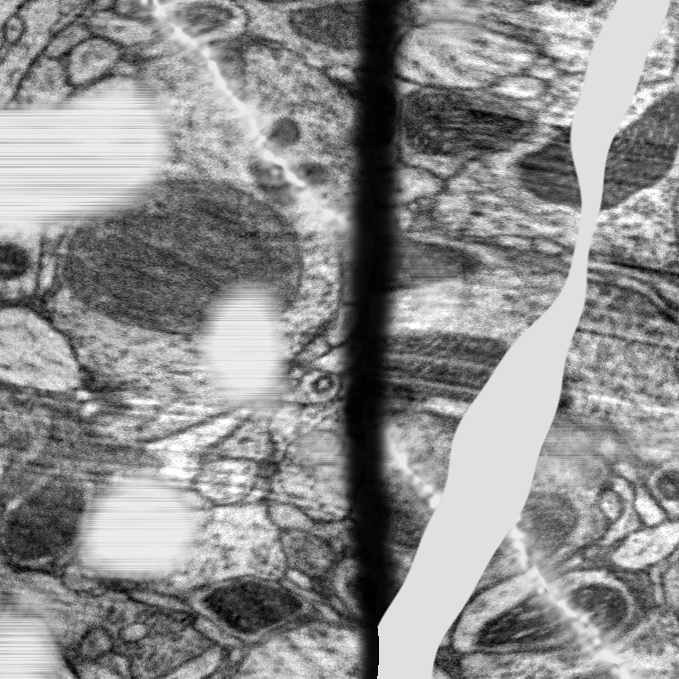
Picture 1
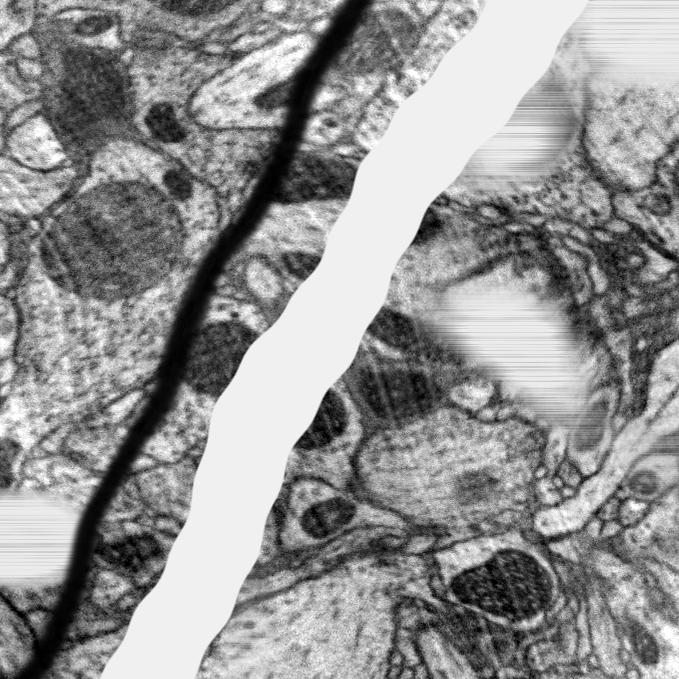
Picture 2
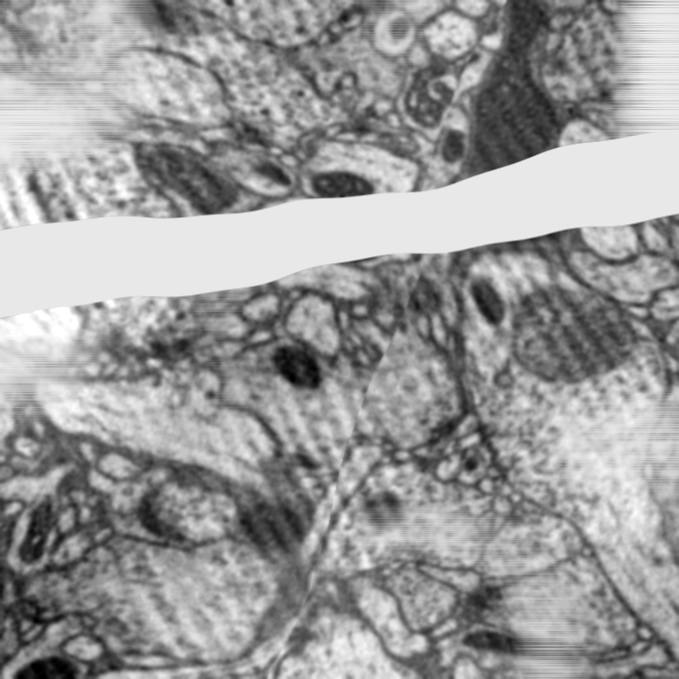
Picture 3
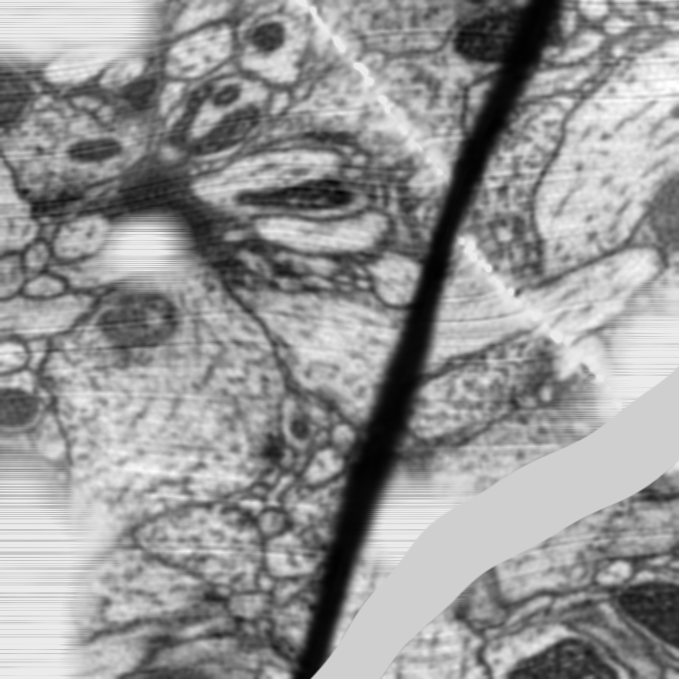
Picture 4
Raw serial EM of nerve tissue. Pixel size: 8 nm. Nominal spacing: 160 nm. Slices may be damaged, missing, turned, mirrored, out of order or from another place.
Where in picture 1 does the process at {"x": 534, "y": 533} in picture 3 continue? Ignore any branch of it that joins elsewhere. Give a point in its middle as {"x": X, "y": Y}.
{"x": 230, "y": 480}

